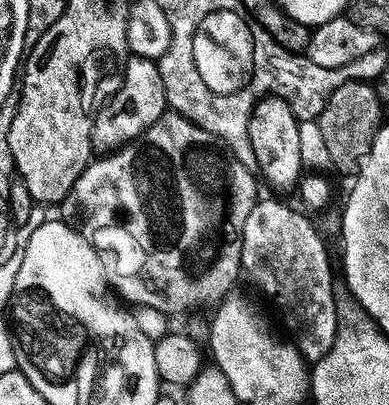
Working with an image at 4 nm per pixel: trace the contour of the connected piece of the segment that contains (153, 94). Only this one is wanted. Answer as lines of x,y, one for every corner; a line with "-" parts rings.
132,56
123,63
122,69
124,79
121,80
116,95
105,106
103,103
92,119
92,144
100,152
115,152
127,142
133,142
169,109
162,76
153,59

